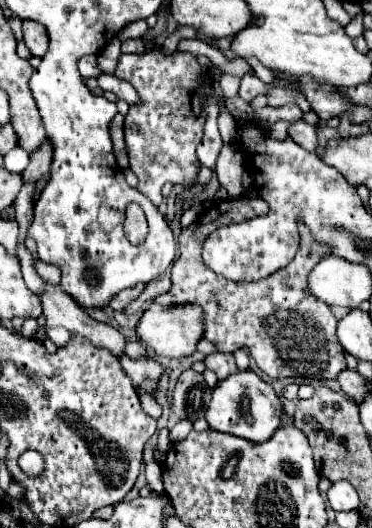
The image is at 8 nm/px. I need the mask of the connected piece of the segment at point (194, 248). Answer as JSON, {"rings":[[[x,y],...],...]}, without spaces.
{"rings":[[[239,197],[235,201],[227,199],[227,201],[213,201],[213,207],[209,207],[205,213],[201,213],[187,229],[181,231],[179,235],[179,259],[173,263],[171,269],[171,289],[163,295],[157,295],[153,301],[165,307],[171,305],[199,305],[203,309],[203,337],[213,343],[217,347],[217,351],[223,353],[233,353],[241,347],[247,347],[251,357],[255,359],[255,363],[271,377],[271,379],[281,379],[281,377],[307,377],[307,379],[335,379],[337,373],[341,369],[345,369],[345,359],[343,359],[343,347],[337,341],[335,329],[337,329],[337,319],[333,317],[329,305],[305,295],[305,281],[309,271],[319,263],[319,259],[323,259],[327,255],[327,247],[321,247],[313,237],[311,231],[307,227],[301,225],[301,245],[297,255],[293,257],[293,261],[283,267],[281,271],[275,271],[273,275],[261,279],[261,281],[229,281],[221,275],[215,275],[213,271],[209,271],[203,261],[201,261],[201,245],[205,241],[205,235],[209,231],[215,231],[217,227],[221,227],[221,221],[225,223],[241,223],[241,221],[249,221],[251,217],[259,217],[259,215],[267,215],[267,203],[261,197]]]}

